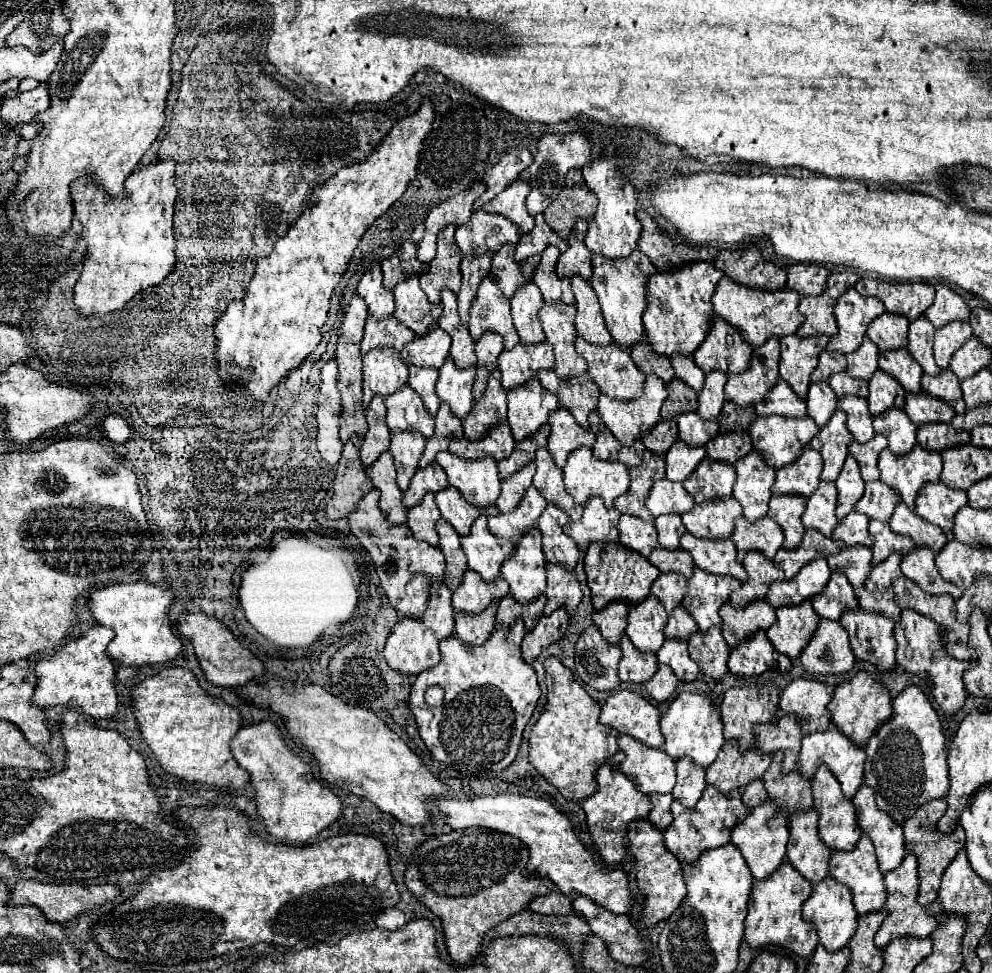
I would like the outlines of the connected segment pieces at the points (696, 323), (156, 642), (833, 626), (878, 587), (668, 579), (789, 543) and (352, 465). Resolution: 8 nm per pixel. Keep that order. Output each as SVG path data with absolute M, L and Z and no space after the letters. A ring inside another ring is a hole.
M695 262L679 268L677 272L657 272L649 278L649 306L643 314L643 324L647 332L647 342L651 344L653 352L667 358L671 358L673 354L693 356L693 352L703 344L711 328L715 314L711 308L711 296L721 276L721 270L717 270L711 262Z
M113 584L89 594L89 612L93 620L115 632L115 638L107 646L107 656L113 662L125 666L163 664L181 654L183 642L171 632L167 610L173 604L173 594L159 584Z
M821 618L811 642L801 652L799 662L813 678L847 674L855 664L855 656L843 626L839 622Z
M891 554L885 562L873 566L865 588L873 590L873 592L881 592L881 590L889 588L893 584L893 580L897 580L897 578L903 576L899 564L901 564L901 556L899 554Z
M675 572L661 574L655 580L655 584L651 586L651 596L659 598L659 602L665 606L665 610L671 614L685 598L685 586L687 586L687 580L681 574L675 574Z
M773 496L769 502L767 516L781 526L785 534L785 542L783 542L785 550L797 548L805 534L805 528L801 524L805 502L807 500L799 496Z
M357 436L349 438L343 446L343 454L335 474L335 494L329 500L325 514L329 520L347 518L349 512L357 510L357 502L367 494L367 490L373 488L359 460L359 446L361 438Z

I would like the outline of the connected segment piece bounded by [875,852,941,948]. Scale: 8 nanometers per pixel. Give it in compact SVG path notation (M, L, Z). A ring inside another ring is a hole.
M907 852L901 866L893 872L885 874L885 888L887 888L887 900L885 900L885 912L887 918L881 924L881 928L875 934L875 946L885 948L891 940L903 938L903 936L915 936L915 938L927 938L939 922L933 918L941 914L941 904L933 902L929 908L921 908L917 904L917 892L919 892L919 876L917 876L917 858L913 852Z

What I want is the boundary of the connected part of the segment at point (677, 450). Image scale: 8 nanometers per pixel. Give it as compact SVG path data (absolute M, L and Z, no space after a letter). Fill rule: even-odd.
M675 442L665 454L665 462L667 462L665 478L671 478L673 482L685 482L703 458L705 458L705 448L701 446L695 448L695 446L687 446L685 442Z

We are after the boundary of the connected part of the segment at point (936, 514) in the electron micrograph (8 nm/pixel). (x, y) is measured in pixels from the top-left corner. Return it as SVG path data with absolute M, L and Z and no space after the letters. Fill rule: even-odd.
M937 482L937 484L927 484L919 492L915 512L923 520L939 526L945 532L947 540L953 540L953 516L965 504L967 504L967 494L963 490L951 490L943 482Z

